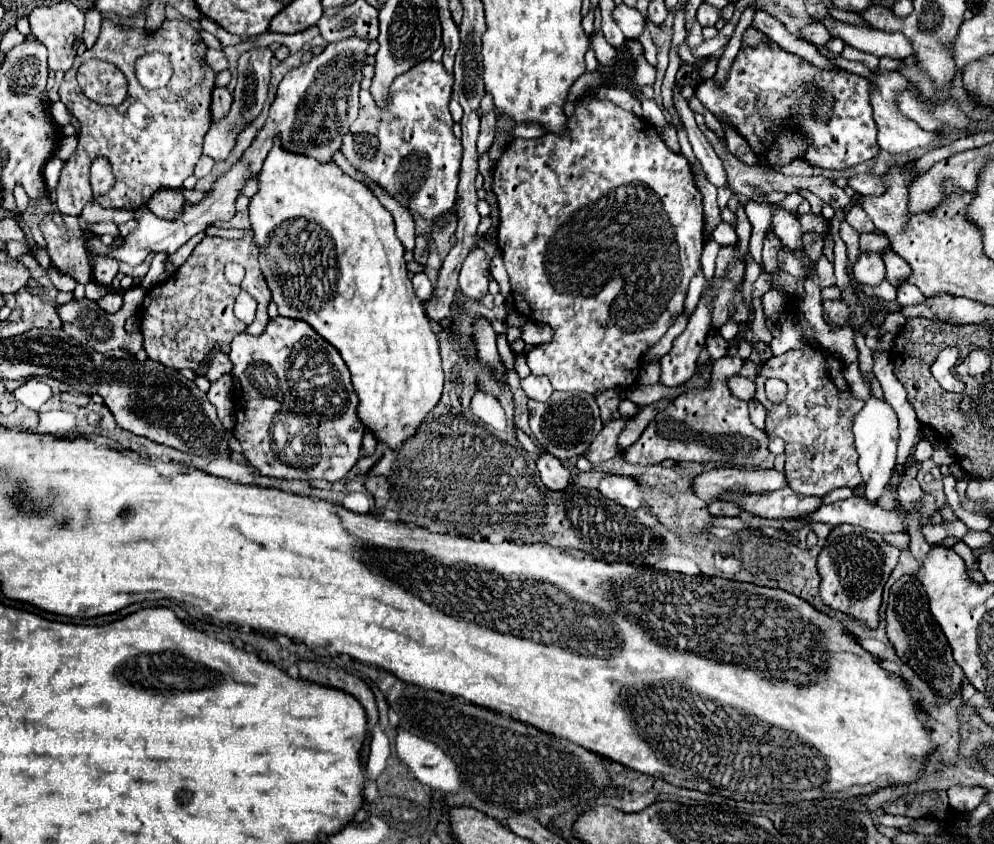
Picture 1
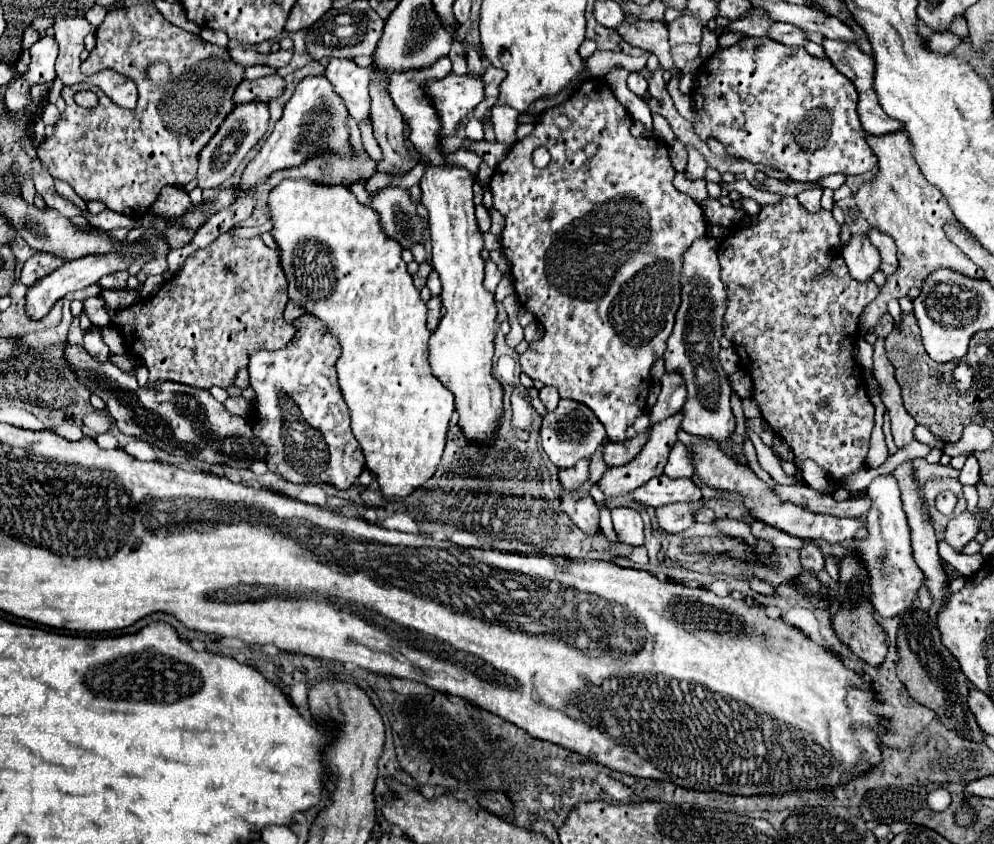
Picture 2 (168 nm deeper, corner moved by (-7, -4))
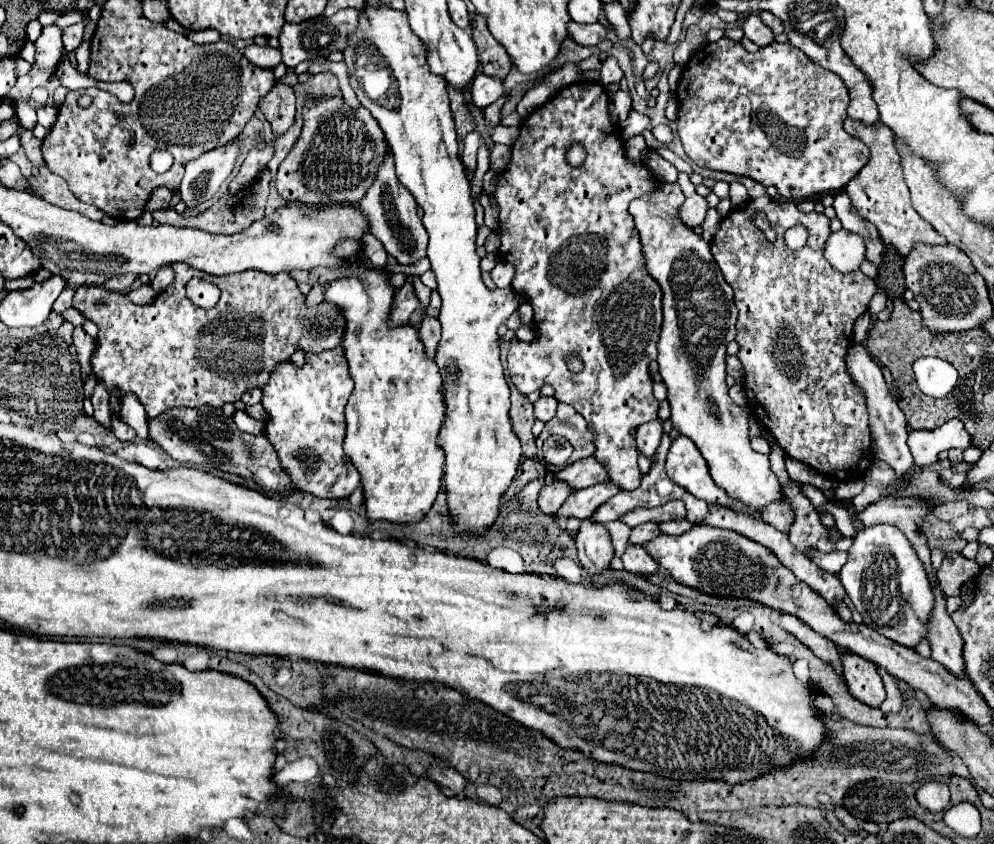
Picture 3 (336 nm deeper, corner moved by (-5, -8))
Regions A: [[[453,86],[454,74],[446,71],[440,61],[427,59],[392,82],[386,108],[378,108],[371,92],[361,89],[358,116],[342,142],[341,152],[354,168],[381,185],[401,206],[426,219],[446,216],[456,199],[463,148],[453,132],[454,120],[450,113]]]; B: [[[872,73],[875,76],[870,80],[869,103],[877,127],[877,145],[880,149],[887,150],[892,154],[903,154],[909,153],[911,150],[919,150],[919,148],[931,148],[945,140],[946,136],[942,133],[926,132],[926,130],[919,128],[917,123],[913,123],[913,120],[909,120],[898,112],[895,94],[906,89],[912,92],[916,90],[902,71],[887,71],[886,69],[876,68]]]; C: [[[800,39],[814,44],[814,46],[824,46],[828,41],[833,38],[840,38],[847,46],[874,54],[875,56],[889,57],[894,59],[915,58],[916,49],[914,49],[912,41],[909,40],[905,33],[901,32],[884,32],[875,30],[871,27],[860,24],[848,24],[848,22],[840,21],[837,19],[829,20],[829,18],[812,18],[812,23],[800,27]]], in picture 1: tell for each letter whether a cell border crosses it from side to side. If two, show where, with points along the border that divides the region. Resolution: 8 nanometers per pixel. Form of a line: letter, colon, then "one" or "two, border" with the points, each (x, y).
A: one
B: one
C: two, border (812, 23), (818, 22), (832, 38)

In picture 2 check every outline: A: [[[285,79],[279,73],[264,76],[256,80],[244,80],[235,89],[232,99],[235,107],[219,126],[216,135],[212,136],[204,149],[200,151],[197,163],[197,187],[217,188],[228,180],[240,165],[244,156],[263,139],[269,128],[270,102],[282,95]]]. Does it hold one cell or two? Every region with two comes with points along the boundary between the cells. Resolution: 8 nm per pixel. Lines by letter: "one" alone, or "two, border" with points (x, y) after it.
A: two, border (268, 103), (257, 99), (235, 105)

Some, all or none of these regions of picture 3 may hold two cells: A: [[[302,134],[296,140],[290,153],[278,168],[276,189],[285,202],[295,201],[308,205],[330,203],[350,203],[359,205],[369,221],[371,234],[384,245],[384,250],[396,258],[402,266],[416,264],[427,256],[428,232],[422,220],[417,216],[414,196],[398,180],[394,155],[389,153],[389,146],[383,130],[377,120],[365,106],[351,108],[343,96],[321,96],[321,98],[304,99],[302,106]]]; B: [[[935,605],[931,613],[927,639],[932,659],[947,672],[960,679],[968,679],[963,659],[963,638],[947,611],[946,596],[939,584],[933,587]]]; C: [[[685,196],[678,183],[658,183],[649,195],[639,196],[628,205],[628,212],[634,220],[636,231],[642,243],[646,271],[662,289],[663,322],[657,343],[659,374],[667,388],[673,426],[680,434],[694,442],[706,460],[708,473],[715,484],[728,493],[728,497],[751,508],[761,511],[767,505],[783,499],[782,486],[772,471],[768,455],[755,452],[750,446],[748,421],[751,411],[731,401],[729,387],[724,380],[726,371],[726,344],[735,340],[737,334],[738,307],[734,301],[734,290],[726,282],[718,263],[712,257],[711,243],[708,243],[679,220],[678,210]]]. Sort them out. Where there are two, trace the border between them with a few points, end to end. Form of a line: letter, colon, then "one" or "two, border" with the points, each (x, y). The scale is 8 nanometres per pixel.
A: two, border (389, 153), (378, 169), (375, 180), (358, 204)
B: one
C: one

